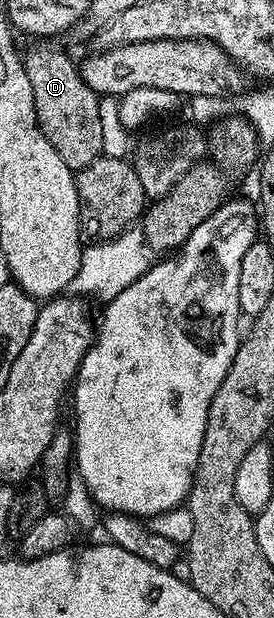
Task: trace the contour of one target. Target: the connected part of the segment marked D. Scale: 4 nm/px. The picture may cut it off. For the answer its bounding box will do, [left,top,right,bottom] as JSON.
[24,42,106,170]

